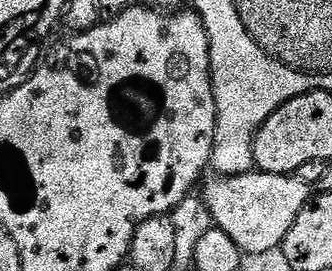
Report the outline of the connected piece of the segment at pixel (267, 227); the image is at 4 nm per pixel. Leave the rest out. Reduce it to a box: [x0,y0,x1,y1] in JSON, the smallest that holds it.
[204,171,312,255]

